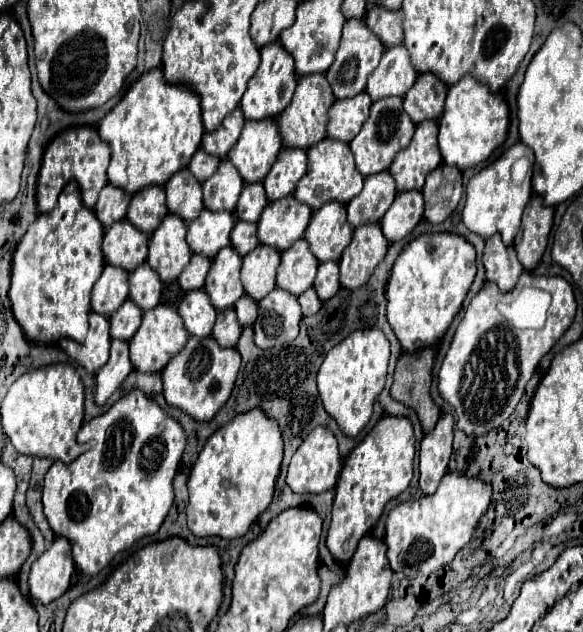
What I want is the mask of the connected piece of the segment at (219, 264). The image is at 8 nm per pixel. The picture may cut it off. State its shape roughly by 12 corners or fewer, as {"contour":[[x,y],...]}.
{"contour":[[232,246],[212,260],[204,290],[216,310],[244,294]]}

